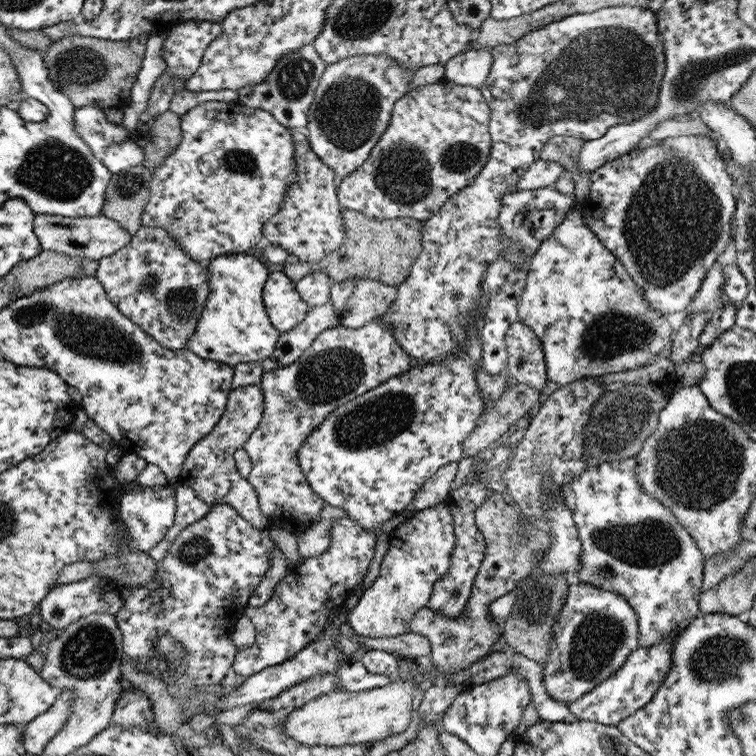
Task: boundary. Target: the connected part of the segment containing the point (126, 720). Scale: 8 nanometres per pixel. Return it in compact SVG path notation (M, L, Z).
M124 688L118 699L110 725L124 725L124 727L132 725L132 727L144 727L148 731L152 731L157 726L152 698L144 694L140 688L133 690Z

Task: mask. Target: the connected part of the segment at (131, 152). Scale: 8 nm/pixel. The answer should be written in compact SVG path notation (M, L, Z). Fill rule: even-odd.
M133 141L114 142L108 146L101 157L101 162L112 172L118 174L126 168L134 168L145 159L143 148Z

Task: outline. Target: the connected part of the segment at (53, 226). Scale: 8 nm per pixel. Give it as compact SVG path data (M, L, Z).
M35 214L33 232L37 240L40 240L43 250L54 250L61 254L72 256L84 256L97 262L106 257L112 256L121 248L130 243L132 236L125 232L114 220L102 214L91 217L68 217L50 216L50 214Z

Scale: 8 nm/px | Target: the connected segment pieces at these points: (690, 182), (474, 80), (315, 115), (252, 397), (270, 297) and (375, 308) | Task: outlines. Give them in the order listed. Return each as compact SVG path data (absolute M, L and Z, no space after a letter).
M686 135L679 137L670 137L650 145L638 153L626 153L616 157L615 160L600 166L590 174L590 194L586 196L586 200L581 204L581 211L585 224L596 234L596 237L604 243L606 249L610 249L612 254L616 255L616 259L624 264L626 271L632 275L634 283L638 287L642 287L645 300L649 302L649 306L654 308L660 314L669 315L673 312L682 312L686 310L688 305L694 300L702 280L706 276L706 272L712 268L712 264L718 261L718 256L724 252L728 241L731 238L731 222L733 220L734 210L737 206L734 196L732 196L733 177L727 172L725 158L720 153L722 145L720 138L708 137L708 135Z
M464 50L457 59L445 65L445 78L454 84L480 89L486 83L492 68L492 53L482 50Z
M386 54L350 56L327 65L306 117L308 145L330 171L346 179L365 164L388 128L396 100L410 91L410 77L414 73L416 70L400 68Z
M256 384L254 386L232 389L230 394L228 394L225 411L222 413L221 419L216 423L216 426L212 429L212 432L209 432L201 440L198 440L188 455L185 456L185 461L182 463L182 471L178 475L178 482L184 484L184 486L188 486L188 488L192 488L211 507L214 504L229 504L232 508L236 508L236 512L239 512L240 516L245 518L254 528L265 529L268 528L268 518L264 516L264 512L260 508L256 490L248 482L248 479L244 478L238 472L234 458L234 452L238 448L242 448L242 445L248 441L248 438L250 438L254 430L259 426L263 412L264 392L261 386Z
M273 271L268 275L263 302L272 326L280 335L298 326L310 309L297 292L294 281L284 271Z
M361 278L354 285L346 306L339 313L340 323L346 328L360 328L386 312L397 294L396 286L375 278Z

